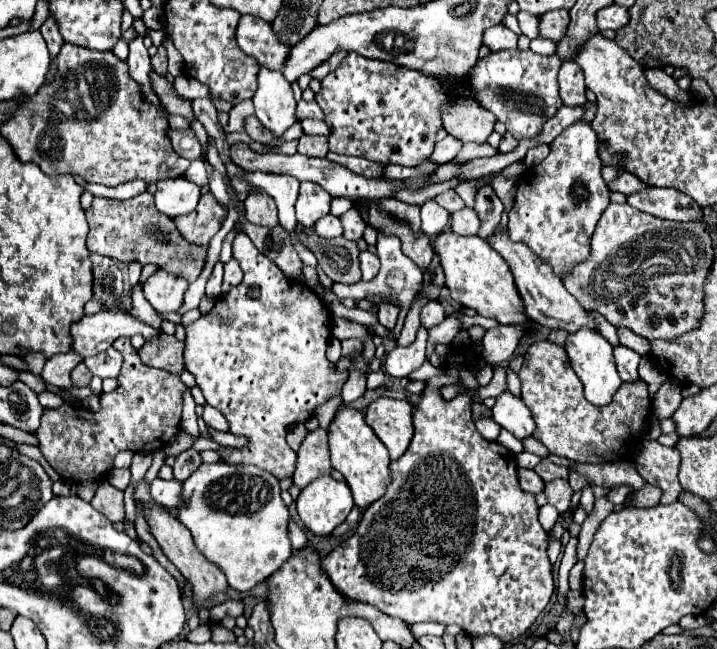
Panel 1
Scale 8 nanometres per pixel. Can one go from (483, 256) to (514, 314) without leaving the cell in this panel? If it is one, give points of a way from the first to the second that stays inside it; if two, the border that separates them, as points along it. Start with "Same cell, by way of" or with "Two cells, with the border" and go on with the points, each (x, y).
Same cell, by way of (482, 287)

